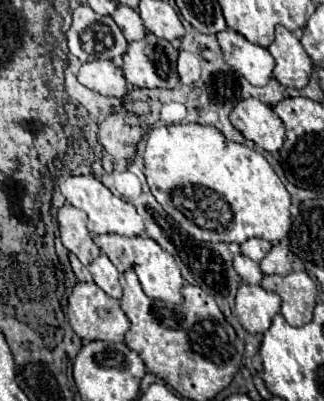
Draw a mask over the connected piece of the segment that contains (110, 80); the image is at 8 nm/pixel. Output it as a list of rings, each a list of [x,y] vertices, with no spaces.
[[[92,60],[82,64],[78,82],[102,96],[124,98],[128,94],[128,84],[122,70],[116,68],[110,60]]]

